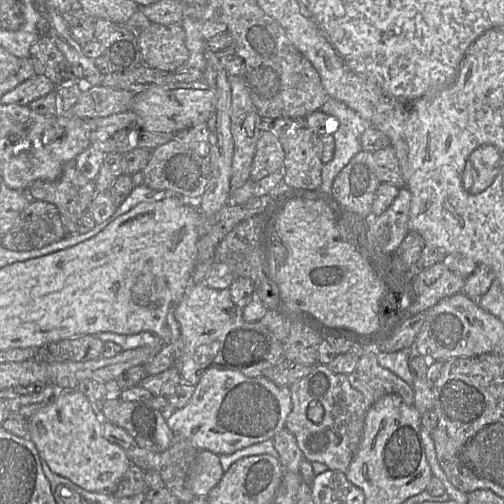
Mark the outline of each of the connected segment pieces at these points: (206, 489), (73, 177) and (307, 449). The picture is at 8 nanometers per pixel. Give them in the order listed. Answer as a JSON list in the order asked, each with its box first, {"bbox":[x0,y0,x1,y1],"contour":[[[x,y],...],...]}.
[{"bbox":[187,450,223,497],"contour":[[[208,450],[199,451],[187,476],[187,487],[195,497],[207,496],[223,474],[219,455]]]},{"bbox":[27,160,97,234],"contour":[[[76,160],[65,164],[61,176],[55,181],[35,180],[27,189],[31,200],[42,200],[54,204],[60,213],[62,223],[68,234],[78,232],[82,214],[97,194],[95,181],[87,179],[78,169]]]},{"bbox":[285,364,366,474],"contour":[[[322,364],[292,384],[290,392],[292,410],[285,428],[294,435],[304,458],[346,474],[362,437],[366,415],[362,394],[351,386],[348,375],[336,374]]]}]

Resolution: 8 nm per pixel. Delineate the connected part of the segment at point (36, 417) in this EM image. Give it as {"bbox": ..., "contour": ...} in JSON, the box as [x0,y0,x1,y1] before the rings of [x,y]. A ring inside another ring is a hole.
{"bbox":[27,389,131,492],"contour":[[[77,389],[61,391],[50,404],[27,419],[29,438],[35,444],[40,460],[45,460],[52,472],[84,490],[111,492],[131,465],[124,449],[104,437],[103,419]]]}

